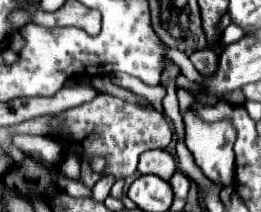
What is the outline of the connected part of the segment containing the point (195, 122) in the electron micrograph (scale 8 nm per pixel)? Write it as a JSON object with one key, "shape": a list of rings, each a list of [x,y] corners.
{"shape":[[[191,106],[185,116],[185,144],[191,150],[195,164],[203,170],[209,180],[217,180],[223,186],[233,182],[233,144],[235,144],[235,126],[227,124],[207,124],[199,116],[191,116]]]}

